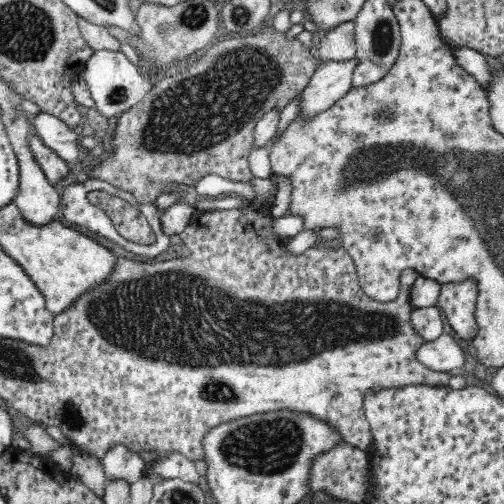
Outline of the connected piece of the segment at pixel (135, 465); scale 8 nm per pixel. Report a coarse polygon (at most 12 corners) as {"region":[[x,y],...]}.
{"region":[[124,447],[111,449],[101,462],[106,483],[132,486],[148,466]]}

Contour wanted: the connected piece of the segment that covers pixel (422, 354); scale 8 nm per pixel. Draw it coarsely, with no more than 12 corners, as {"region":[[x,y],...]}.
{"region":[[447,333],[428,341],[420,362],[436,371],[458,371],[466,352]]}

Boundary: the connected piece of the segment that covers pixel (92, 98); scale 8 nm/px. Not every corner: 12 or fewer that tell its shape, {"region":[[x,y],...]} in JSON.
{"region":[[120,48],[94,51],[81,73],[108,119],[143,102],[151,83]]}

